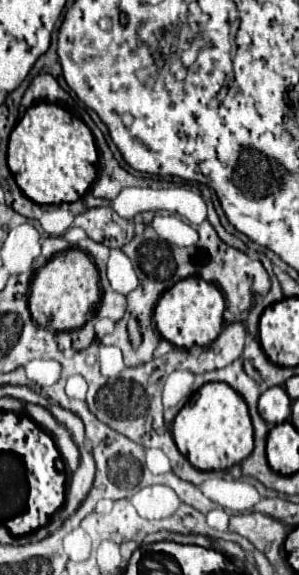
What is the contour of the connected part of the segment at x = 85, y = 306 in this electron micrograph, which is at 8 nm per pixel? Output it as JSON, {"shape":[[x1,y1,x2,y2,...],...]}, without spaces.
{"shape":[[70,248,66,252,56,254,44,268,34,274,30,284,28,308,32,318,52,330,76,330,84,326,94,316,94,306,100,300,100,286,98,286,98,270,92,264,90,256,80,248]]}

